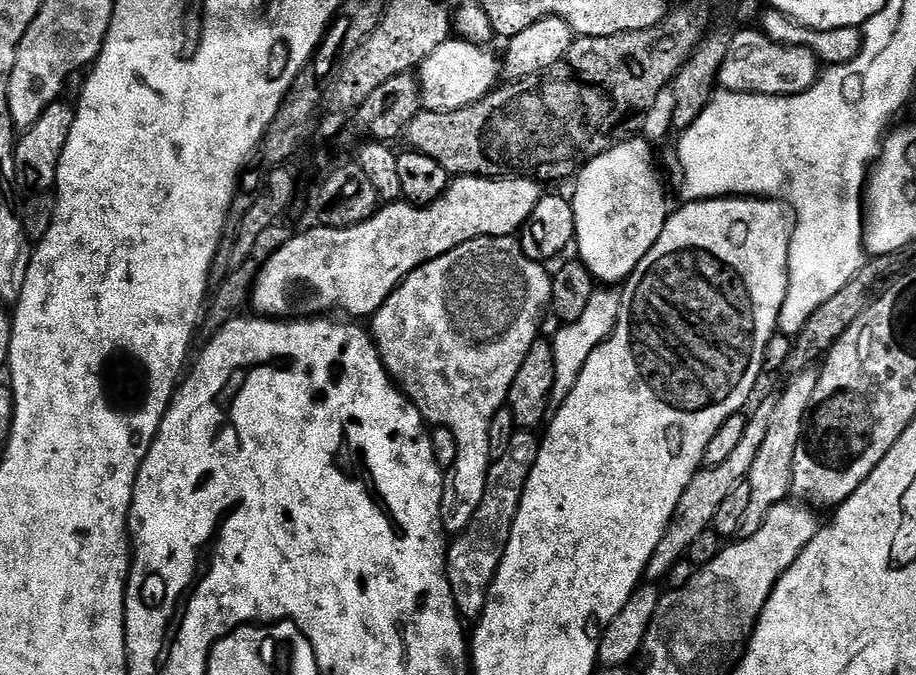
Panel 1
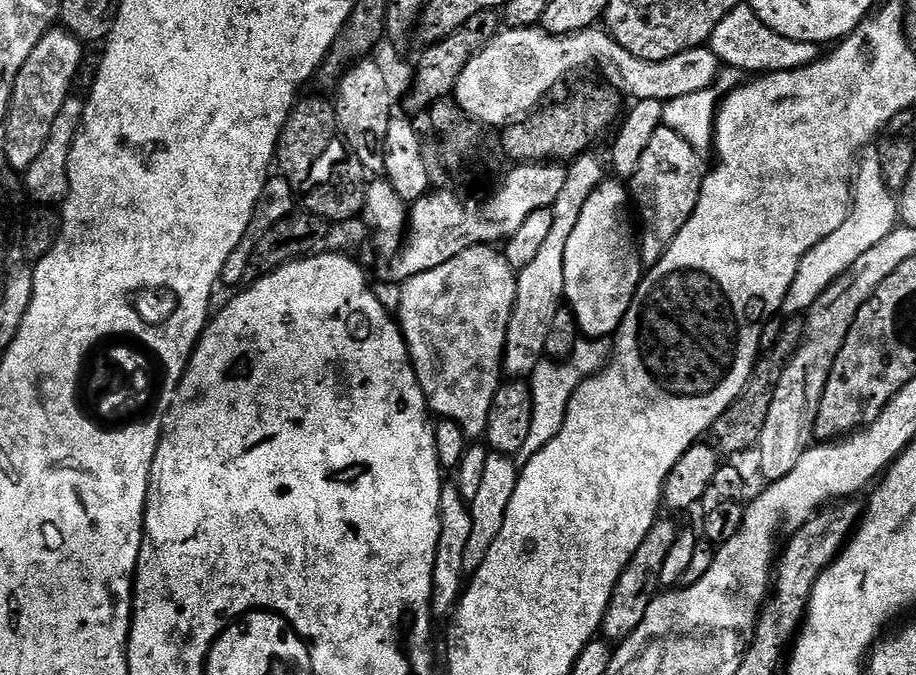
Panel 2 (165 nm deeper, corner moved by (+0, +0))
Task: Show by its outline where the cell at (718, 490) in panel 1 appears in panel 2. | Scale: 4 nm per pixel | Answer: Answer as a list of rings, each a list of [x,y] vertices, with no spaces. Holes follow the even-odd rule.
[[[657,519],[650,534],[646,534],[646,542],[642,542],[642,546],[638,548],[634,558],[622,572],[622,578],[618,578],[618,582],[614,586],[614,594],[608,603],[602,625],[602,636],[605,641],[619,642],[630,634],[634,634],[634,630],[638,630],[638,626],[642,622],[642,617],[646,615],[650,602],[658,595],[662,566],[665,565],[666,554],[670,554],[670,548],[674,546],[678,535],[678,528],[664,519]]]

